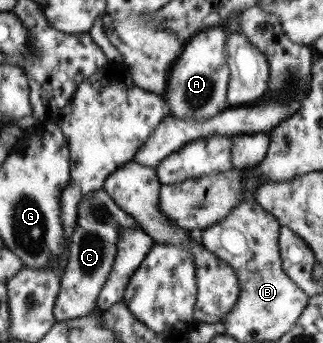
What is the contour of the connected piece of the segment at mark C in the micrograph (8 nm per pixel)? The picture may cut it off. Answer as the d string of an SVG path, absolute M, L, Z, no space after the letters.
M103 189L90 192L78 204L78 220L70 236L68 262L60 280L60 290L55 300L54 318L58 322L82 318L97 307L97 300L106 277L116 258L118 236L124 228L140 224L124 212Z

